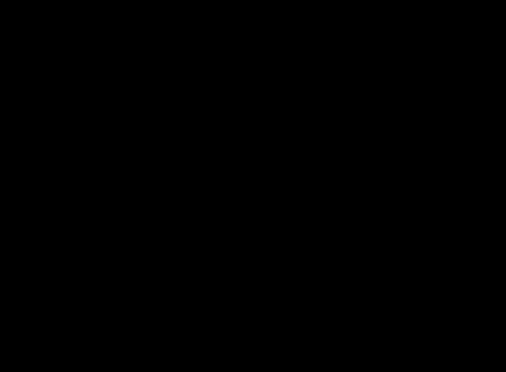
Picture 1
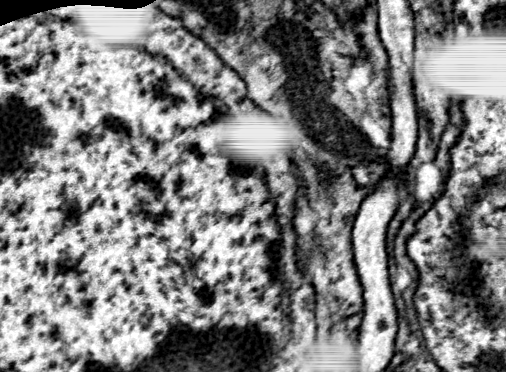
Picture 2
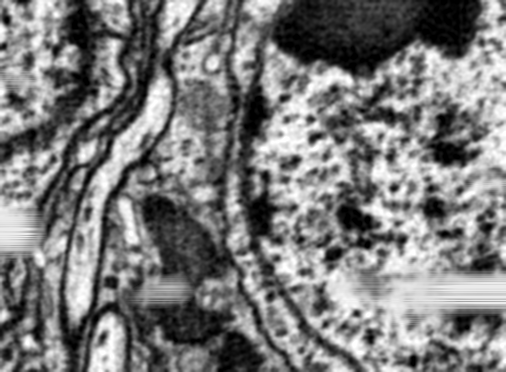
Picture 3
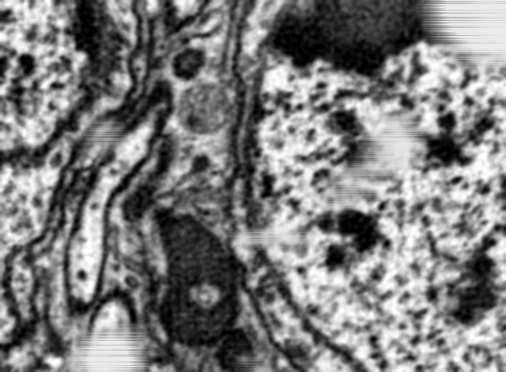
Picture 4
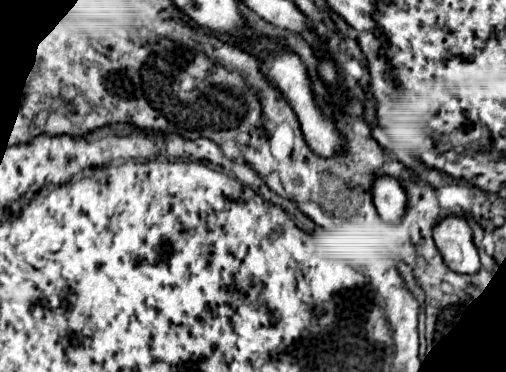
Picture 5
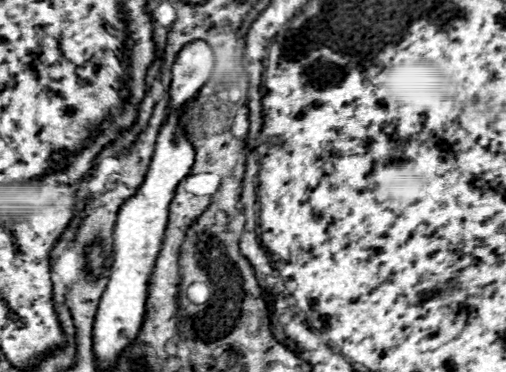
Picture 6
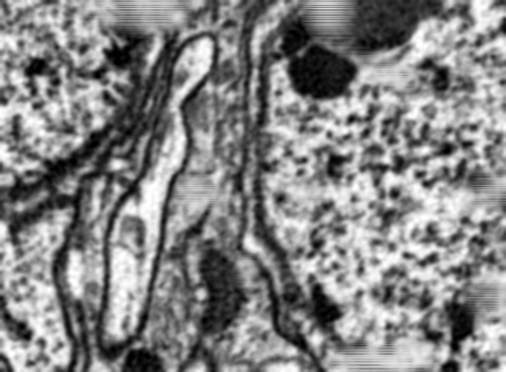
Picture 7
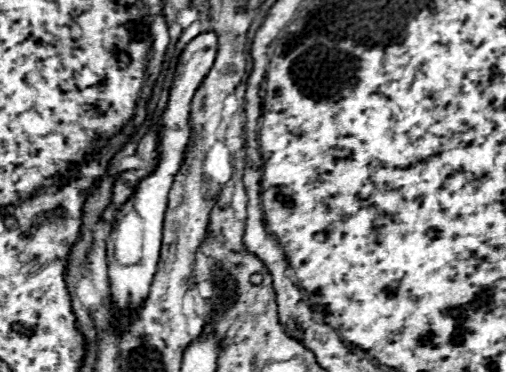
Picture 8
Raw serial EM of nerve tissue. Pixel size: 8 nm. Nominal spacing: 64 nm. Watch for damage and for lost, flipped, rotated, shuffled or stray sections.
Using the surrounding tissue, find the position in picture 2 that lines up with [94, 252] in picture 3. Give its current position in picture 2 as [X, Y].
[390, 81]

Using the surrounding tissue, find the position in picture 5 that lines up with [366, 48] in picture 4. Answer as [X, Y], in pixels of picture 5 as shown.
[313, 357]

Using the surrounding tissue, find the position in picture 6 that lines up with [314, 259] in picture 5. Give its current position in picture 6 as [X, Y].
[279, 102]

